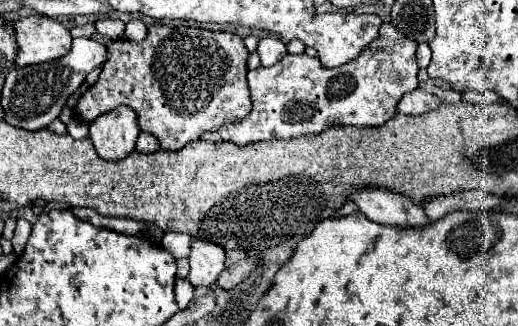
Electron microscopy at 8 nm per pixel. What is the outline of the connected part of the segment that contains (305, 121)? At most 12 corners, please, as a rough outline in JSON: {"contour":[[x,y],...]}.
{"contour":[[382,23],[328,69],[286,55],[248,71],[236,145],[380,127],[418,87],[418,43]]}

